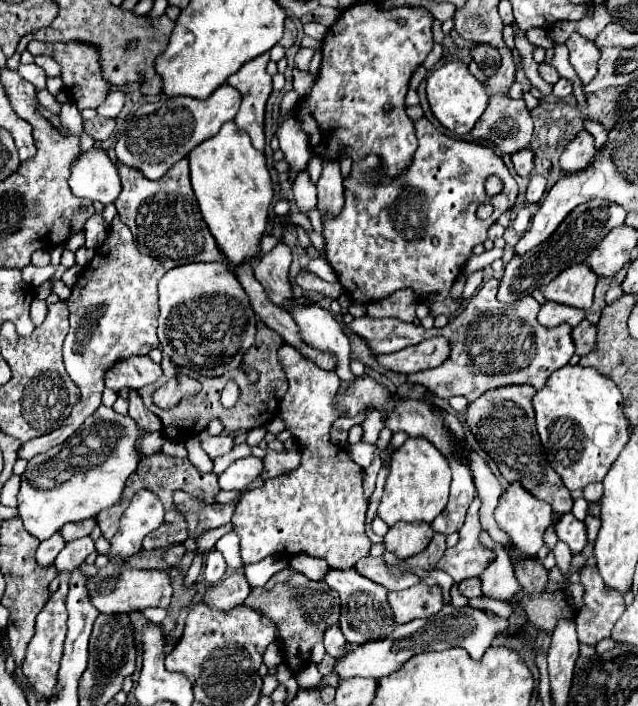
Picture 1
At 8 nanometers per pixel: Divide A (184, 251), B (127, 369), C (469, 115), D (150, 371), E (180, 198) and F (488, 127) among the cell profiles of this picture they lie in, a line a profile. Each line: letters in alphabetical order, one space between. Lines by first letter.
A E
B D
C
F

